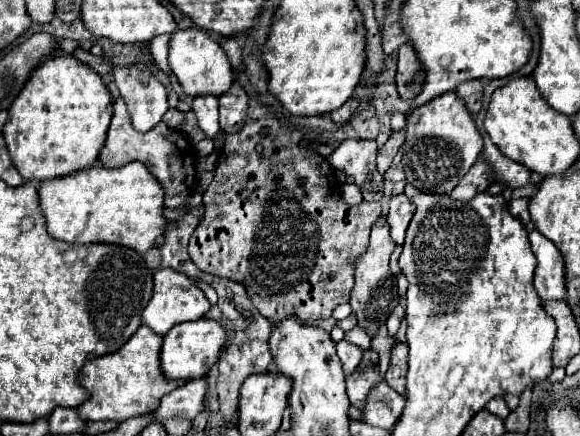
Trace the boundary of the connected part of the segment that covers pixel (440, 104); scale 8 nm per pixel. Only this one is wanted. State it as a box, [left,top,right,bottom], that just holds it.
[402,91,482,195]

